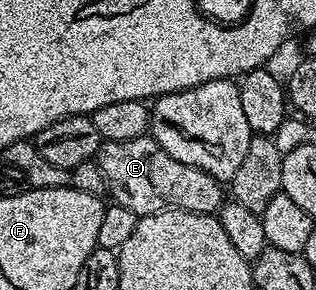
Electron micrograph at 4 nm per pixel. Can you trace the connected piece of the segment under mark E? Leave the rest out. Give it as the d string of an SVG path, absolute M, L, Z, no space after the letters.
M143 136L136 140L103 141L96 161L100 172L104 172L109 197L114 197L111 199L117 205L128 208L133 214L141 216L161 210L187 210L217 215L222 209L223 183L200 168L192 168L192 164L172 160L155 138Z

